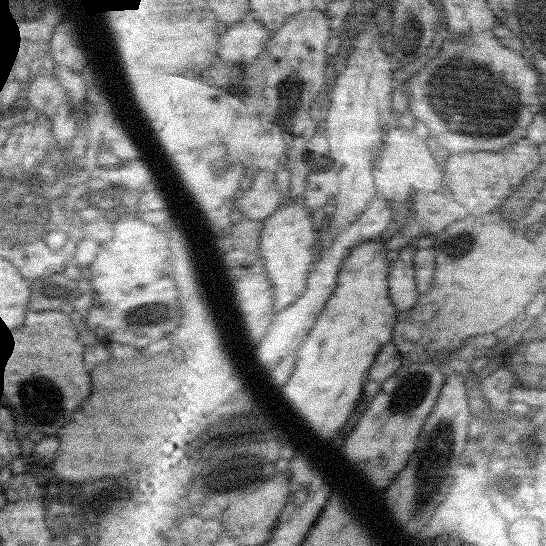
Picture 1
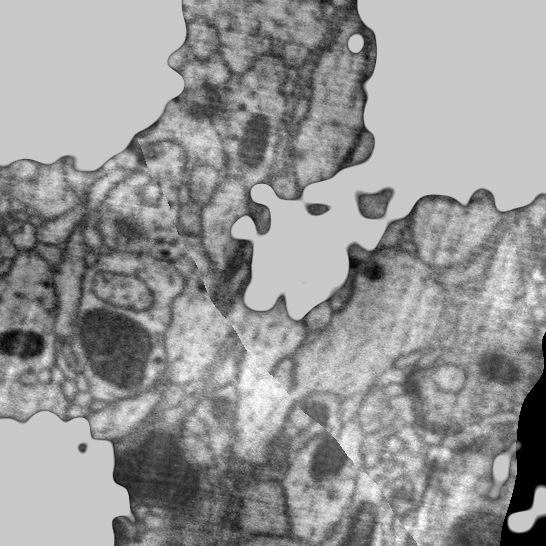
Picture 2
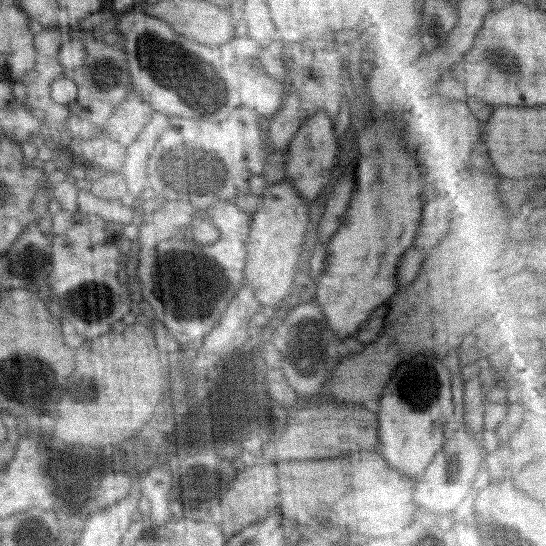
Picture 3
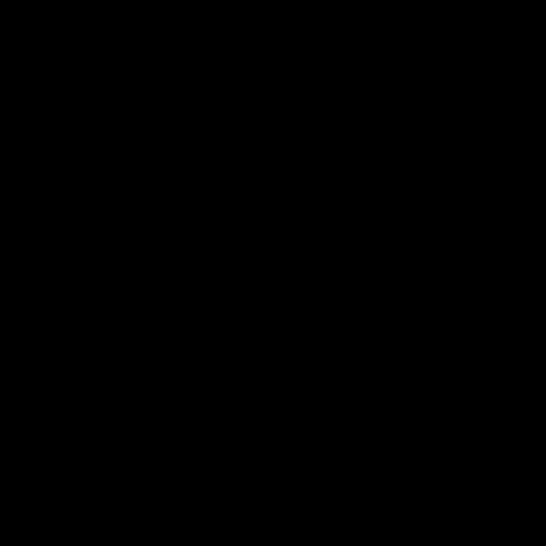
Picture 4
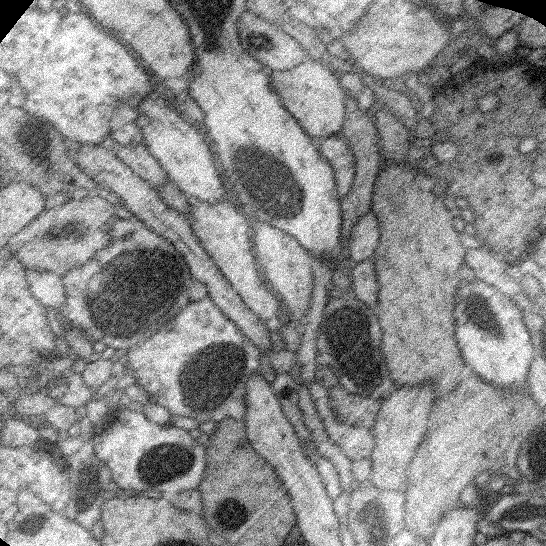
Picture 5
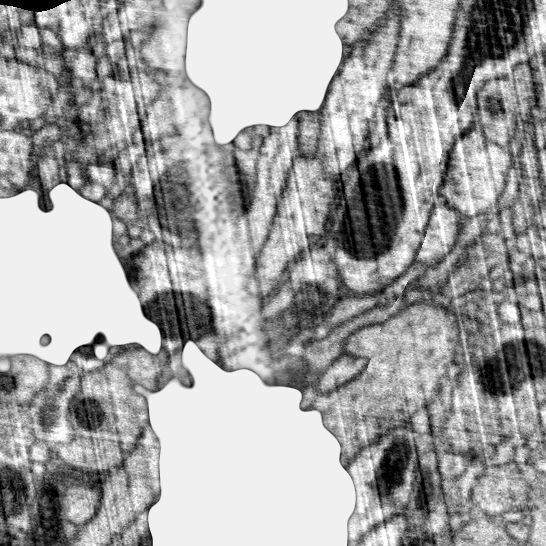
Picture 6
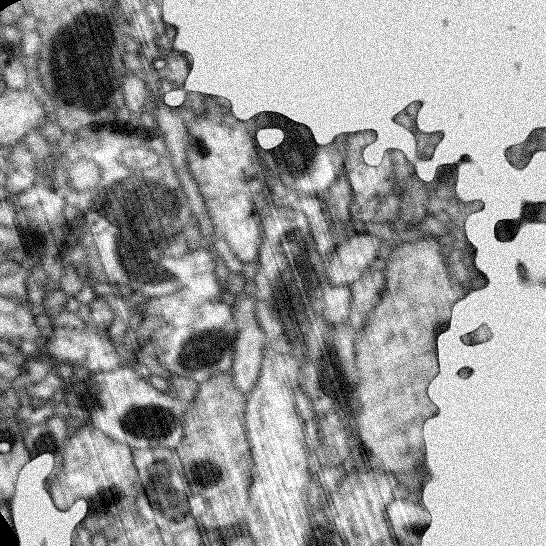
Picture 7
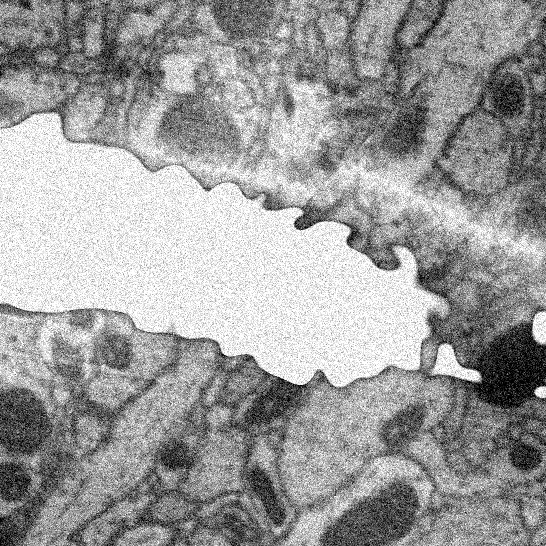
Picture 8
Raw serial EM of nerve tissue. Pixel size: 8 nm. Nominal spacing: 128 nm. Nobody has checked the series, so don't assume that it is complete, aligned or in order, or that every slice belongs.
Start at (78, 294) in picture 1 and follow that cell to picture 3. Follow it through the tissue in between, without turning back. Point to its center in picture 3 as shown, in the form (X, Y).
(32, 262)

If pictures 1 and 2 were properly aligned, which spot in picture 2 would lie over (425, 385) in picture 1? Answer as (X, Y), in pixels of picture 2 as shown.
(334, 400)

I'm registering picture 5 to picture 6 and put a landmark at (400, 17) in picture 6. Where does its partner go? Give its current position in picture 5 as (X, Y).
(121, 32)

